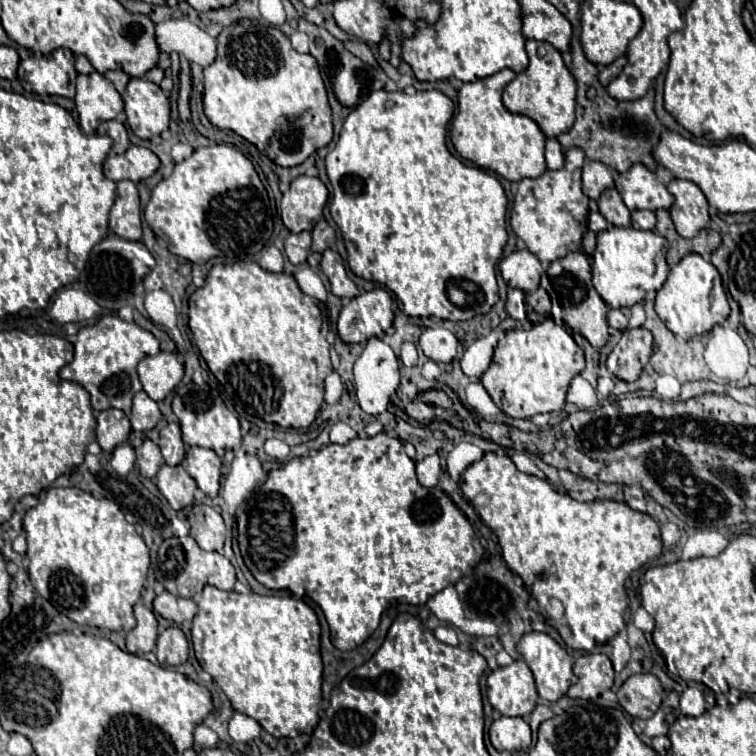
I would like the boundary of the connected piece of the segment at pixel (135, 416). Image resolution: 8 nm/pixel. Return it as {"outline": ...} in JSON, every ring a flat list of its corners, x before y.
{"outline":[[143,390,135,394,129,416,131,429,135,432,151,430,161,420,161,412,155,400,151,400]]}

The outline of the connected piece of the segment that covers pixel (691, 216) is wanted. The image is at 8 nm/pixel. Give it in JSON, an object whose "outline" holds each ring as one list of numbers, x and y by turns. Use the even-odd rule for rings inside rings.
{"outline":[[675,178,669,182,667,188,675,196,675,204,669,212,681,236,693,238,701,228,709,226,709,204,699,186]]}

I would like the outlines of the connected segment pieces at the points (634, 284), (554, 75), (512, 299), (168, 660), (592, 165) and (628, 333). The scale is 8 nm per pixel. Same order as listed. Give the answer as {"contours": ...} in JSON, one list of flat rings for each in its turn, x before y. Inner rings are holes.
{"contours":[[[609,226,607,230,599,232,597,248,593,252,593,264,591,264,593,286,599,292,599,296,611,308,629,308,641,302,648,292,659,290,669,273,665,244,667,240,653,230,635,230,631,226,629,228]],[[527,40,525,48,529,54,529,66,507,84,503,92,503,104,513,114,533,118,547,138,559,136,561,132,567,132,575,122,577,82,569,68,565,66,559,50,555,50,549,42]],[[509,288,507,290,507,312,509,316,519,322,525,322,526,307,525,307,525,292,517,288]],[[179,626,167,628,157,640,157,660,161,666,179,666,189,656,189,644]],[[585,160,585,166,583,166,583,192,589,198,597,200,599,194,605,188,611,188,611,186,613,186,611,170,607,166,603,166,603,162]],[[631,328,623,330,621,340,607,356,607,368,611,374,615,374,619,380,633,382,639,378,641,368,651,356,653,336,645,328]]]}

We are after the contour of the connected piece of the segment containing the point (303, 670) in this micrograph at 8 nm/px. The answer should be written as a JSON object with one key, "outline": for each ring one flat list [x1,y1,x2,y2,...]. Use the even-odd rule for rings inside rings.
{"outline":[[205,586,203,588,197,606,199,606,199,612,195,614,193,628,191,628,191,642,193,642,195,658,199,660,201,668,213,676,213,682,225,692,225,696,229,698,233,710,251,716,253,720,257,720,261,724,263,730,267,730,275,738,295,738,299,734,311,734,313,728,319,722,317,712,319,712,319,702,321,702,321,672,323,672,320,654,321,626,317,622,315,612,311,610,311,606,307,606,302,599,289,594,278,593,272,596,253,594,253,592,251,594,239,594,239,592,223,592,215,586]]}

